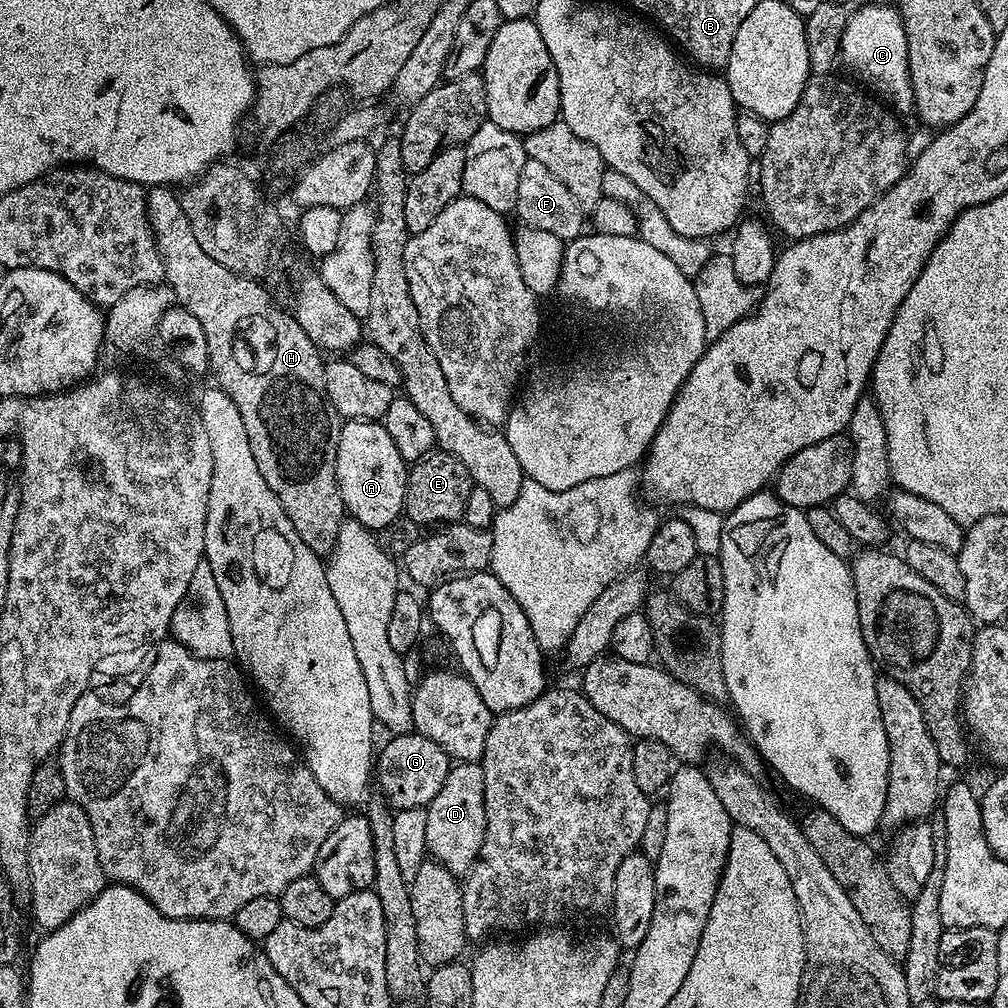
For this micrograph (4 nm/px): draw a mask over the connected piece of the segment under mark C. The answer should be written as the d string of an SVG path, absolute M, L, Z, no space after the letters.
M888 4L857 7L854 15L849 18L848 25L844 27L840 39L839 59L842 64L844 60L845 66L853 72L851 75L861 85L867 86L877 97L887 101L897 113L913 111L916 99L908 69L906 30L902 26L899 11L893 5L892 8Z

